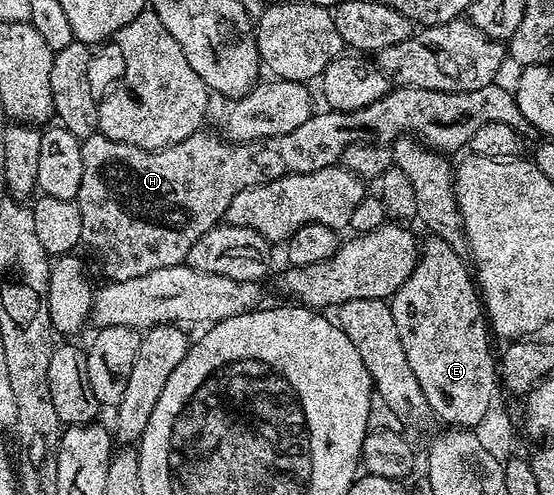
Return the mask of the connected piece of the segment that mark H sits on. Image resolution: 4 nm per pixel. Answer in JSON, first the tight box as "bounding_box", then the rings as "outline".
{"bounding_box":[75,85,534,281],"outline":[[[500,85],[471,89],[467,93],[443,93],[435,89],[394,86],[382,99],[373,101],[363,109],[324,110],[310,115],[307,121],[303,121],[303,125],[299,125],[299,129],[291,129],[291,133],[252,139],[250,143],[239,143],[220,134],[217,136],[208,129],[196,131],[191,137],[158,151],[144,151],[135,145],[116,143],[100,133],[82,139],[83,181],[79,181],[75,202],[79,205],[79,213],[83,213],[81,241],[84,250],[93,254],[106,280],[129,281],[131,277],[143,277],[143,273],[151,273],[155,269],[167,269],[171,265],[185,263],[187,253],[191,253],[191,245],[195,245],[203,233],[224,220],[235,193],[243,193],[243,189],[275,181],[284,175],[315,173],[315,169],[327,169],[340,164],[341,154],[347,145],[392,145],[404,133],[421,140],[434,151],[450,153],[460,147],[468,148],[471,137],[475,137],[482,125],[491,125],[491,121],[503,121],[503,125],[511,125],[526,137],[534,134],[532,125],[519,109],[516,94],[510,88],[508,91]]]}

